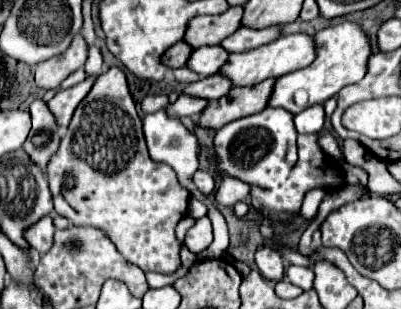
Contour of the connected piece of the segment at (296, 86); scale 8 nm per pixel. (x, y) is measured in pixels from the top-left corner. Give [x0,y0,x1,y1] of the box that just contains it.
[269,22,371,114]

